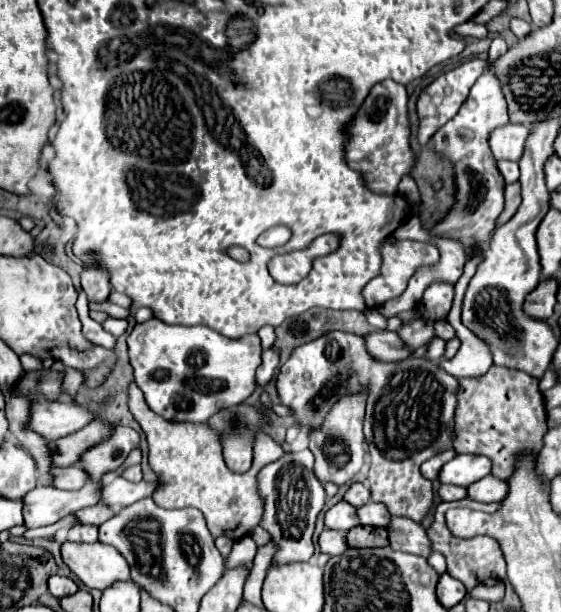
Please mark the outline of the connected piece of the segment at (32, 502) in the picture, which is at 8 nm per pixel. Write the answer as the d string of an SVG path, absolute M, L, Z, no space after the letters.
M90 481L78 491L60 491L40 483L22 497L24 527L36 529L42 525L52 525L66 515L72 515L88 505L96 505L96 485L98 483Z

